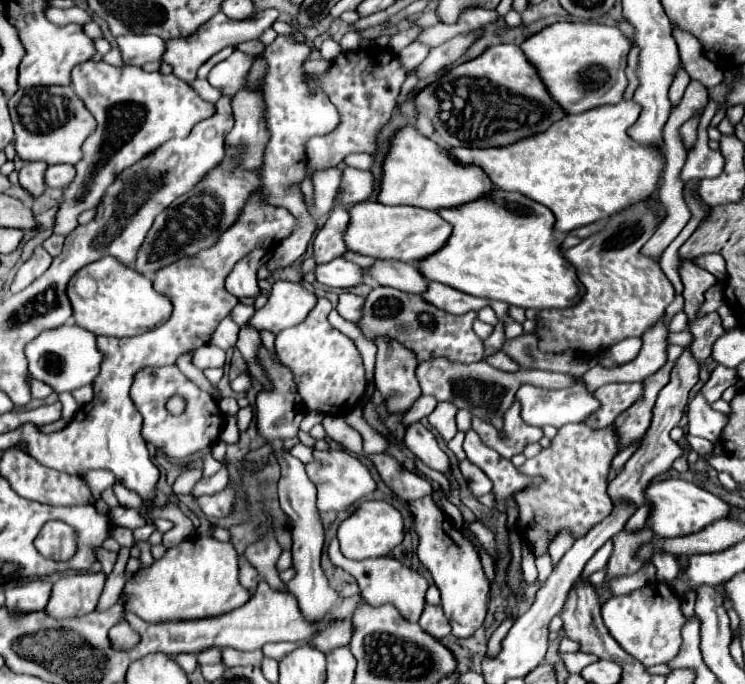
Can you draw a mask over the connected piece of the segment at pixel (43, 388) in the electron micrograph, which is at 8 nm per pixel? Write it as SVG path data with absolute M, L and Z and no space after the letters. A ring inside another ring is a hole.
M30 377L30 391L32 391L34 399L44 399L44 397L48 397L52 393L52 389L46 383L40 383L40 381L36 381L32 377Z

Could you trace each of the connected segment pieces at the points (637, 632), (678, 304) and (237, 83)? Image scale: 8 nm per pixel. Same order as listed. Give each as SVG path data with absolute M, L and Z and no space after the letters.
M652 583L628 595L608 599L602 605L602 619L620 647L638 659L644 667L666 663L678 653L682 643L680 631L684 621L688 621L680 611L680 597L666 583Z
M676 295L676 299L666 307L666 313L664 313L664 325L670 325L672 317L674 317L678 311L682 311L682 307L684 307L684 299L682 299L682 295Z
M236 49L228 59L220 61L218 65L212 67L208 83L212 87L220 87L224 95L234 97L234 93L240 87L244 87L244 77L246 77L250 65L252 65L252 57Z

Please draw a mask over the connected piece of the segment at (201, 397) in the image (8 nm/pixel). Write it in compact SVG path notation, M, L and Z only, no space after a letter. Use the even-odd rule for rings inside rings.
M158 367L138 371L130 389L130 397L140 415L144 417L142 437L150 441L156 449L162 449L172 459L184 459L192 457L194 453L206 451L218 441L220 431L224 427L226 417L220 413L216 399L210 397L208 393L202 393L194 383L190 383L190 379L184 377L178 367ZM170 395L182 395L188 401L182 415L172 415L166 411L166 401Z

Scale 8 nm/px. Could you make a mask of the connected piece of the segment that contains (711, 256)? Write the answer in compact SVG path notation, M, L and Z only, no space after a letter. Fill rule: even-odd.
M708 253L708 255L696 257L694 263L700 265L700 267L706 267L706 271L710 271L716 279L726 281L726 277L728 277L728 275L726 275L726 261L724 261L724 257L718 255L718 253Z

